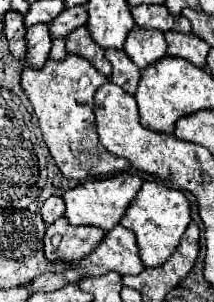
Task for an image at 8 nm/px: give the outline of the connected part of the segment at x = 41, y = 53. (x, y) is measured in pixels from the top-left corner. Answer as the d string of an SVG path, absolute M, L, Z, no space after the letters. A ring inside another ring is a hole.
M34 25L28 29L26 33L26 43L28 43L28 51L26 51L26 61L40 69L44 65L44 61L48 59L50 53L50 25Z

